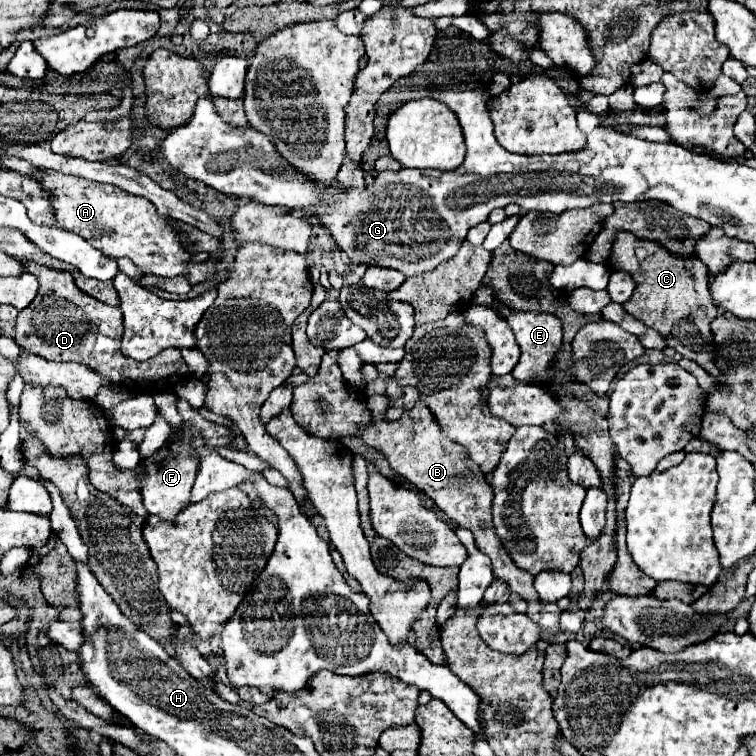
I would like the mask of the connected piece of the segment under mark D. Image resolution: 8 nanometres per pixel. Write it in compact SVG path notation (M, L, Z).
M26 262L24 266L40 282L38 298L34 298L34 302L26 310L20 310L18 320L16 320L16 338L14 340L26 352L42 356L42 358L52 360L52 362L86 364L94 372L110 378L112 382L118 382L118 384L122 382L134 394L172 392L178 384L182 384L182 382L186 382L190 378L188 366L182 360L180 350L162 350L162 354L158 354L158 356L154 356L154 358L150 358L146 362L136 362L132 358L126 358L122 354L122 350L120 350L120 342L122 342L122 334L124 334L124 318L122 318L122 310L118 310L118 306L106 306L104 302L98 302L96 298L90 298L88 294L82 294L74 286L74 278L70 278L70 274L66 274L66 272L54 272L54 270L46 268L46 266L32 266L30 262Z

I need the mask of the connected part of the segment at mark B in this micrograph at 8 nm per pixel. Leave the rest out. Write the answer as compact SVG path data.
M381 363L376 365L376 368L380 370L381 377L368 384L364 390L366 407L372 416L370 426L366 426L364 434L362 434L364 444L380 450L386 456L386 460L390 462L390 466L400 476L404 476L416 488L420 488L426 496L430 496L436 502L436 506L448 518L452 518L458 526L472 530L478 550L484 552L492 560L494 576L498 580L502 580L504 584L508 584L510 594L516 594L522 600L530 600L526 614L532 622L536 622L542 628L544 640L550 640L554 644L570 640L572 636L564 634L558 626L560 608L556 604L540 604L538 600L532 600L532 598L538 598L536 588L534 588L534 576L514 564L514 560L508 556L506 548L502 546L500 538L496 536L494 524L492 524L494 492L492 492L492 486L486 482L484 474L478 470L478 466L474 466L474 462L470 462L470 458L466 458L466 450L462 450L462 446L458 446L456 442L450 442L450 438L442 438L442 432L438 430L438 422L434 422L434 416L430 414L430 410L426 410L426 406L422 406L422 402L417 402L420 393L416 387L405 386L402 388L404 408L409 410L405 410L402 416L394 422L387 420L384 415L387 408L384 379L385 376L394 374L398 363Z

